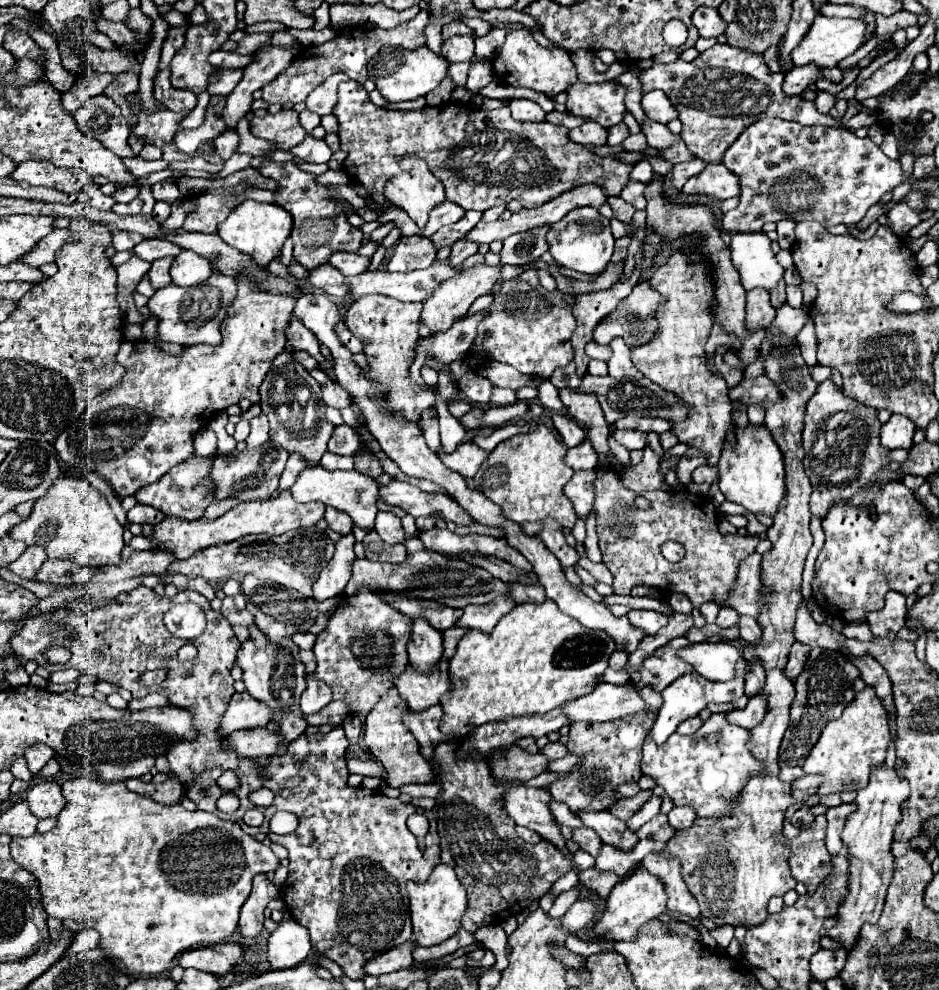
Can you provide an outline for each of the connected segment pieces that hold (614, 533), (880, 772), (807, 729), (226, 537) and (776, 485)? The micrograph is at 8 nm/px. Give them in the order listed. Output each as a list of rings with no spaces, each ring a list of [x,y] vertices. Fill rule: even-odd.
[[[606,466],[596,468],[596,478],[594,478],[594,490],[596,490],[596,500],[594,500],[594,514],[596,514],[596,532],[600,538],[600,550],[602,550],[602,562],[614,576],[614,592],[616,594],[630,594],[630,590],[636,584],[646,584],[652,588],[658,588],[662,592],[682,592],[690,598],[694,608],[700,608],[704,602],[722,602],[728,594],[728,590],[734,584],[734,576],[738,572],[740,560],[750,556],[756,550],[756,544],[760,542],[758,536],[724,536],[718,530],[718,514],[710,498],[706,496],[696,496],[690,494],[688,490],[656,490],[656,492],[642,492],[642,496],[650,502],[648,510],[640,510],[634,504],[634,498],[638,496],[636,492],[628,490],[622,480],[620,472],[616,470],[606,470]],[[666,540],[676,540],[686,548],[686,558],[678,564],[668,562],[660,554],[660,546]]]
[[[872,766],[870,770],[870,782],[866,788],[858,790],[858,812],[850,814],[842,832],[842,842],[848,846],[848,894],[844,902],[838,908],[838,924],[826,932],[826,936],[834,942],[838,942],[846,952],[854,948],[854,944],[860,938],[862,924],[870,922],[876,924],[886,898],[886,888],[890,886],[892,872],[894,872],[894,854],[892,854],[892,840],[894,840],[894,828],[898,820],[902,820],[900,806],[910,794],[910,788],[906,780],[896,772],[896,768]]]
[[[812,650],[810,660],[806,664],[806,670],[794,680],[796,684],[796,698],[790,706],[790,726],[784,734],[782,746],[780,746],[780,780],[782,782],[794,782],[800,776],[804,776],[802,764],[810,750],[814,748],[818,736],[822,734],[822,728],[838,718],[842,710],[854,700],[854,690],[852,682],[860,676],[858,670],[854,670],[854,664],[848,664],[844,654],[832,650],[832,652],[822,652],[822,650]]]
[[[284,490],[278,500],[270,502],[252,502],[252,504],[240,504],[226,512],[224,516],[216,520],[182,520],[182,518],[164,518],[162,524],[154,526],[150,538],[154,542],[152,552],[170,552],[178,560],[190,558],[194,552],[210,546],[210,544],[222,544],[238,540],[246,534],[256,534],[256,530],[268,530],[268,534],[284,534],[296,528],[308,528],[314,526],[318,520],[324,518],[324,508],[320,502],[310,504],[298,504],[292,500],[290,490]]]
[[[748,424],[746,430],[734,430],[736,440],[724,442],[722,456],[718,462],[718,486],[726,500],[742,504],[752,514],[768,514],[774,516],[776,508],[784,498],[785,466],[780,454],[780,448],[770,436],[770,430],[762,426]]]

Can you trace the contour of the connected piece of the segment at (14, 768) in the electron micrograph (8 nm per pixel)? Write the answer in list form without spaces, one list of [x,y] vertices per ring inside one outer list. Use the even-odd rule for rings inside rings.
[[[24,758],[12,760],[10,772],[12,772],[12,774],[14,774],[14,778],[18,778],[18,780],[30,780],[30,778],[32,778],[32,774],[30,774],[30,770],[28,770],[28,766],[26,766],[26,760],[24,760]]]

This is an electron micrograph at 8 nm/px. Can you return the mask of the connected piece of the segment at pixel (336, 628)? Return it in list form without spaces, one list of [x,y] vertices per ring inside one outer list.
[[[360,588],[338,604],[328,626],[316,636],[316,678],[324,680],[332,688],[334,698],[344,698],[358,710],[356,716],[364,720],[382,692],[394,688],[392,676],[402,672],[408,662],[406,642],[410,638],[410,626],[412,620],[408,616],[382,602],[370,590]]]

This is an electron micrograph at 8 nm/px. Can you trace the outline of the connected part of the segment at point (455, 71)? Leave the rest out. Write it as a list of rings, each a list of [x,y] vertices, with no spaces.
[[[474,57],[471,61],[469,62],[461,62],[461,63],[456,63],[456,64],[450,64],[450,76],[454,78],[454,82],[458,84],[458,86],[464,86],[467,81],[468,77],[468,71],[470,69],[470,64],[473,60],[480,60],[485,62],[486,59],[484,57]]]

